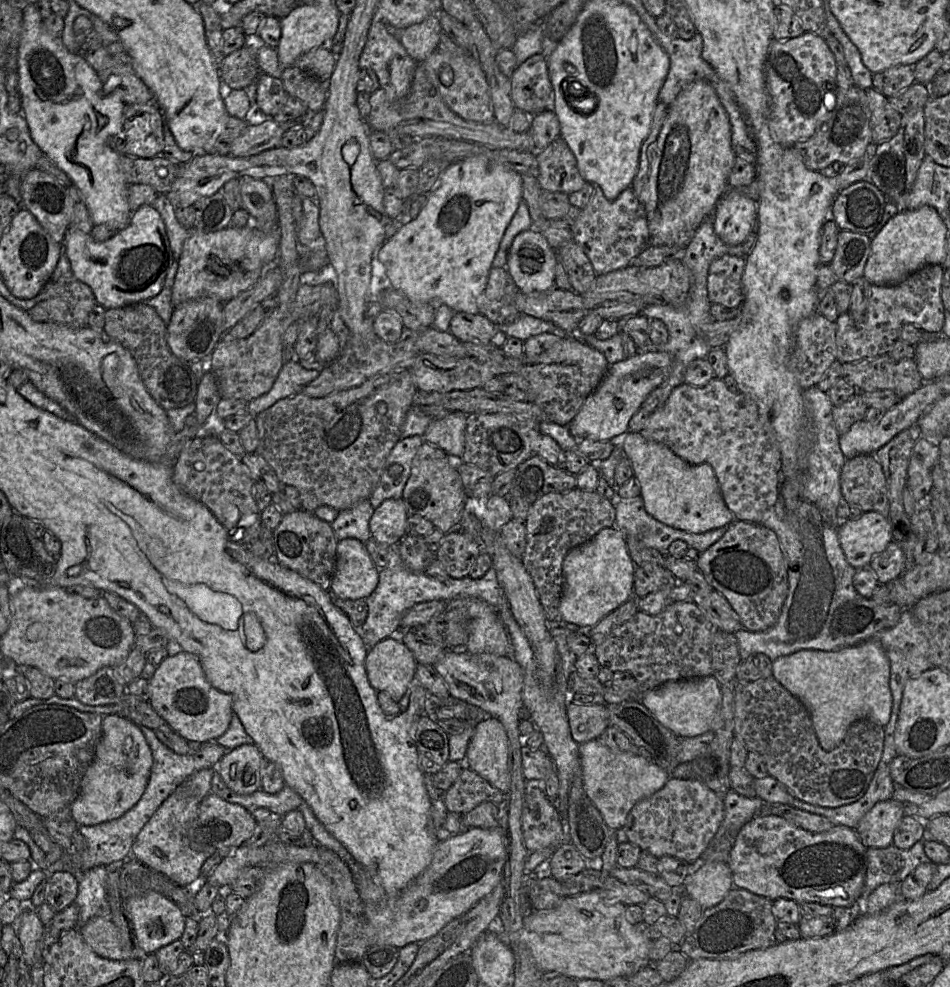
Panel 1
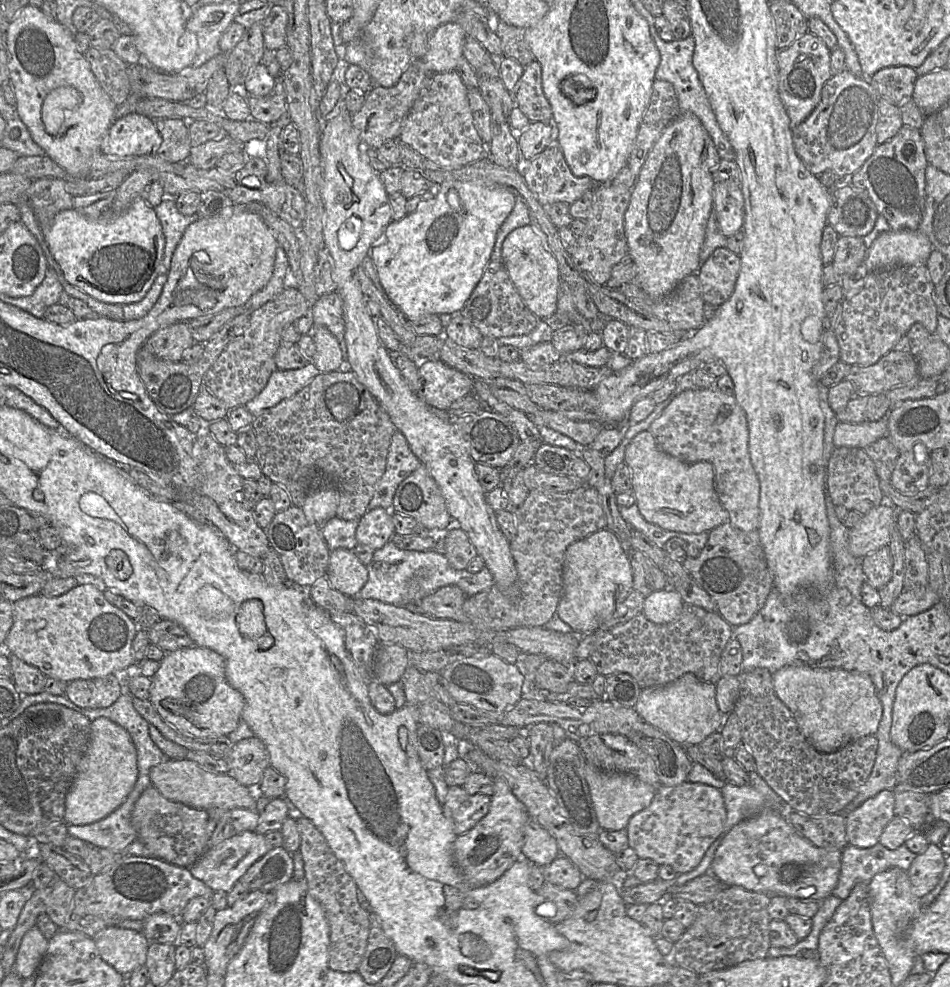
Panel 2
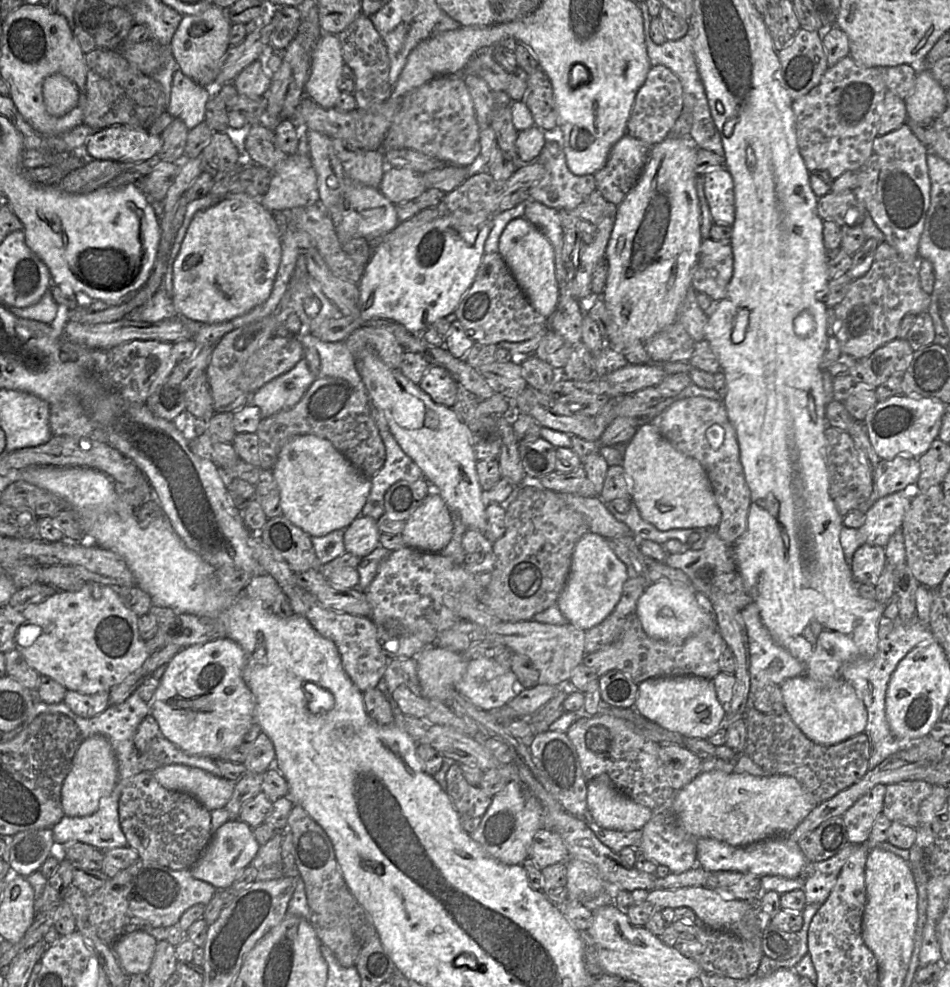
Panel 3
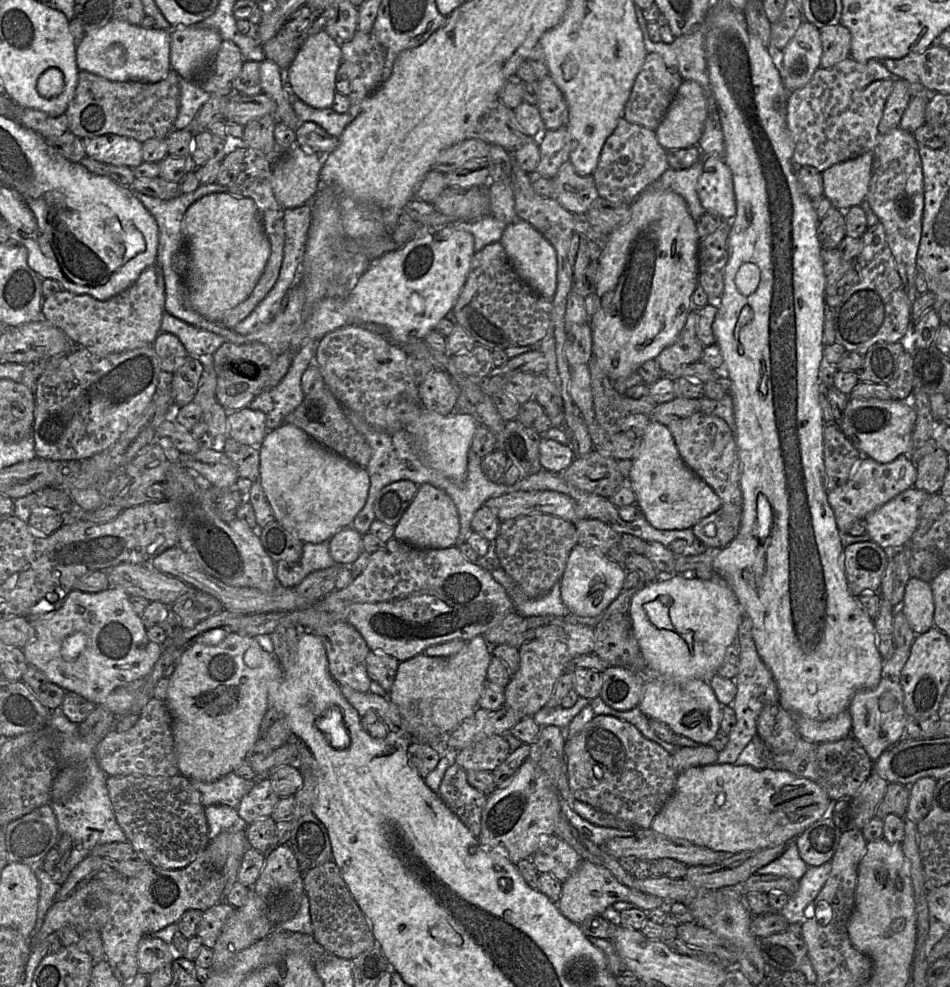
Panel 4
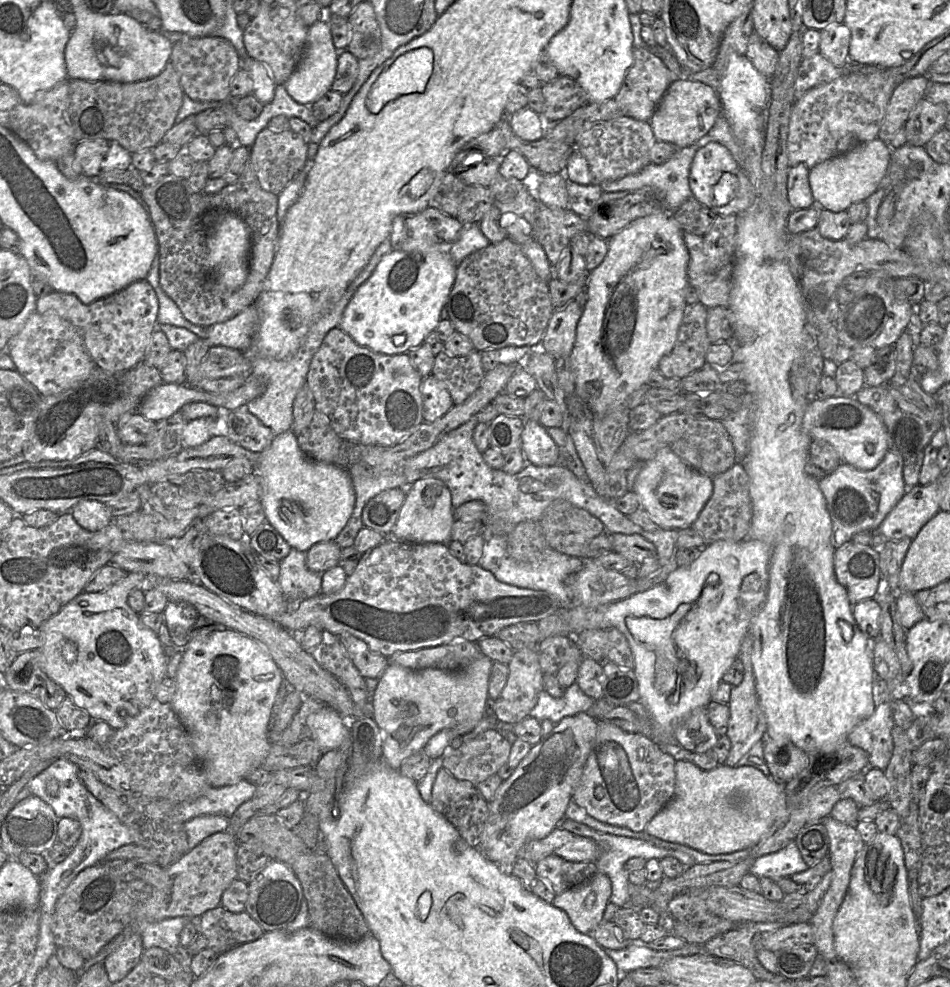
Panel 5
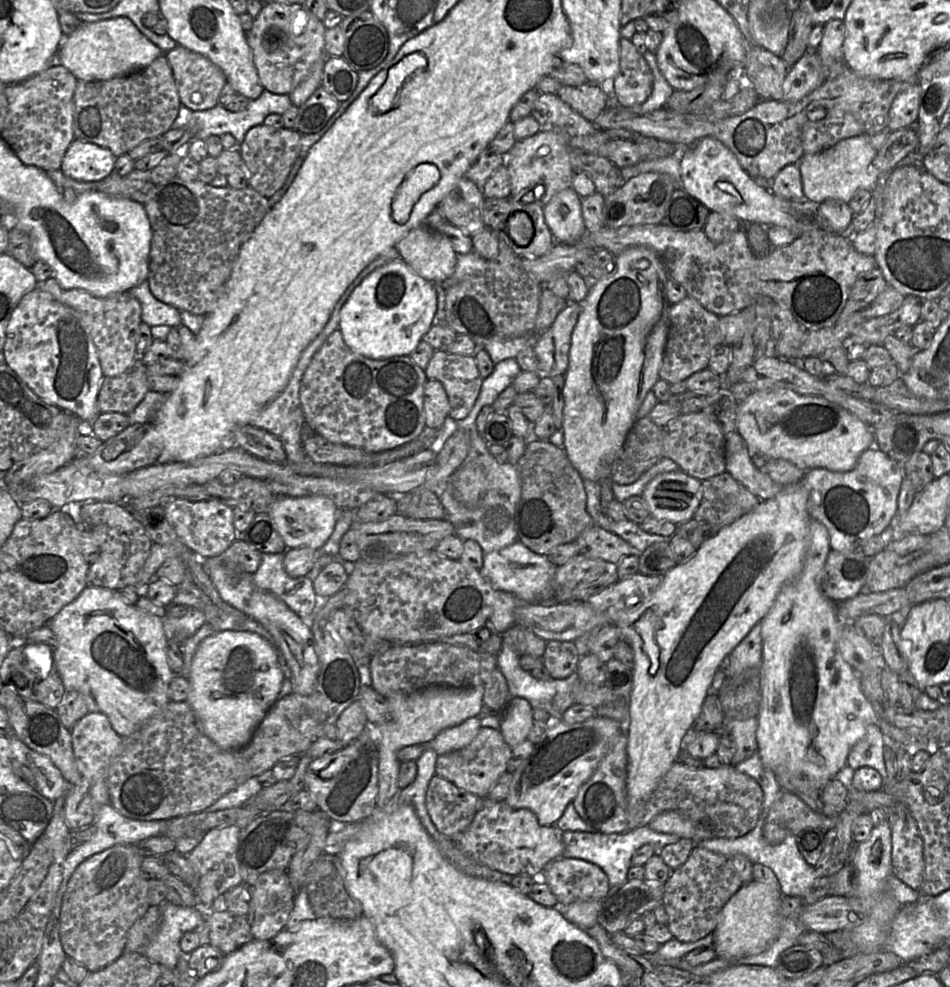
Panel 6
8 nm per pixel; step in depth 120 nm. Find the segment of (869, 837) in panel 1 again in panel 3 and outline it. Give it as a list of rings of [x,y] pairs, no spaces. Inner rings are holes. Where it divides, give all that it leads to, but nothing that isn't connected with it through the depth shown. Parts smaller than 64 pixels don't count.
[[[878,784],[857,800],[842,816],[848,842],[866,843],[877,817],[882,814],[886,785]]]

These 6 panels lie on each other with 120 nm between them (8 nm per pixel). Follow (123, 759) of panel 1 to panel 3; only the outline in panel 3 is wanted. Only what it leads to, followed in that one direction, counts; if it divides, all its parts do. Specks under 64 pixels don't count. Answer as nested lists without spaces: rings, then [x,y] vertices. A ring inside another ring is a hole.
[[[102,735],[86,738],[77,749],[61,789],[63,812],[69,817],[89,816],[109,796],[118,779],[117,760],[109,740]]]

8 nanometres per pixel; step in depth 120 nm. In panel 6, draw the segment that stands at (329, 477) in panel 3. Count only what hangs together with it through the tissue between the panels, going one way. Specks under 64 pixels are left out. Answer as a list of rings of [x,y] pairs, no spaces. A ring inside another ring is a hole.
[[[322,495],[282,497],[277,499],[268,511],[278,534],[288,549],[309,547],[321,549],[336,525],[340,510],[333,500]]]

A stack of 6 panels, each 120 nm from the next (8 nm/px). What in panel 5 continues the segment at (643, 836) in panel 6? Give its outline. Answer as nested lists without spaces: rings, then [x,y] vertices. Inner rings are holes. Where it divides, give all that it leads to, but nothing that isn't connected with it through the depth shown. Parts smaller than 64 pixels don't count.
[[[563,817],[562,821],[558,824],[558,827],[578,836],[591,838],[597,842],[601,853],[596,859],[595,865],[598,868],[598,872],[601,872],[609,877],[612,885],[610,901],[615,903],[619,908],[629,905],[629,881],[628,869],[626,868],[626,862],[629,859],[641,857],[645,860],[649,860],[651,858],[661,860],[664,857],[673,856],[678,859],[684,865],[684,867],[689,867],[695,863],[693,858],[684,852],[659,847],[652,842],[638,838],[602,833],[590,828],[585,824],[565,817]]]

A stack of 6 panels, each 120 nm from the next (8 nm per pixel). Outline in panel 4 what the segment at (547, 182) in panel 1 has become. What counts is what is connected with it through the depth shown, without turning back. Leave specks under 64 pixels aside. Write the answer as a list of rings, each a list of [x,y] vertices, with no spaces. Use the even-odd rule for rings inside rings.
[[[570,160],[561,165],[553,181],[551,198],[573,214],[586,214],[599,197],[593,175],[579,176]]]

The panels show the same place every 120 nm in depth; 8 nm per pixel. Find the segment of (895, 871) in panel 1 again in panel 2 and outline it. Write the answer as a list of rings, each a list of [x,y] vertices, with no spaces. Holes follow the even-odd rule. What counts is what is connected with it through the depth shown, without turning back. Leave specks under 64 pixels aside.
[[[880,843],[869,848],[857,848],[847,845],[842,849],[839,879],[831,895],[844,900],[849,896],[856,884],[860,882],[869,883],[870,880],[880,872],[893,867],[908,871],[915,857],[916,854],[907,848],[905,844],[896,849],[888,849]]]

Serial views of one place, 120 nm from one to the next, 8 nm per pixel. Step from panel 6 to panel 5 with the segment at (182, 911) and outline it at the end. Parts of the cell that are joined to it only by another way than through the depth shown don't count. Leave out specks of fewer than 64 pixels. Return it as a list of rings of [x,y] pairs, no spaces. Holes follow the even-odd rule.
[[[175,917],[159,922],[137,921],[132,932],[142,936],[144,950],[158,947],[174,954],[180,945],[180,933],[189,922],[197,922],[198,918]]]

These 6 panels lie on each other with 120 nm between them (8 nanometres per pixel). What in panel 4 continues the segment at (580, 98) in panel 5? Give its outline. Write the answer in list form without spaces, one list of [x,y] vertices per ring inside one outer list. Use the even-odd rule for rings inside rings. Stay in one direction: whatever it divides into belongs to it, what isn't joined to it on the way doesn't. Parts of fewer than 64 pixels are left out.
[[[550,75],[539,81],[539,94],[536,106],[544,123],[544,131],[557,130],[566,126],[568,106],[562,92]]]

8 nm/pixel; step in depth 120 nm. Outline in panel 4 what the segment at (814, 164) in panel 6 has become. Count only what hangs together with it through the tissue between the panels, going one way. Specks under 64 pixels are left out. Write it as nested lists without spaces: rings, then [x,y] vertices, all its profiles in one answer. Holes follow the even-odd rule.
[[[868,151],[824,170],[821,173],[823,196],[839,210],[860,206],[869,190],[873,162],[874,152]]]

